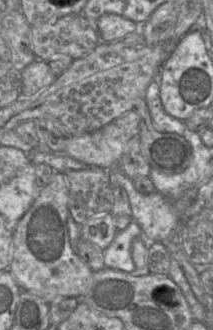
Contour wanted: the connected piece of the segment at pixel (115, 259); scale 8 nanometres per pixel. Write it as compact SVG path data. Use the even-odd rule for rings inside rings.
M132 220L125 229L117 231L111 244L103 251L105 267L127 273L136 271L131 256L131 245L136 238L140 238L148 249L156 243Z

